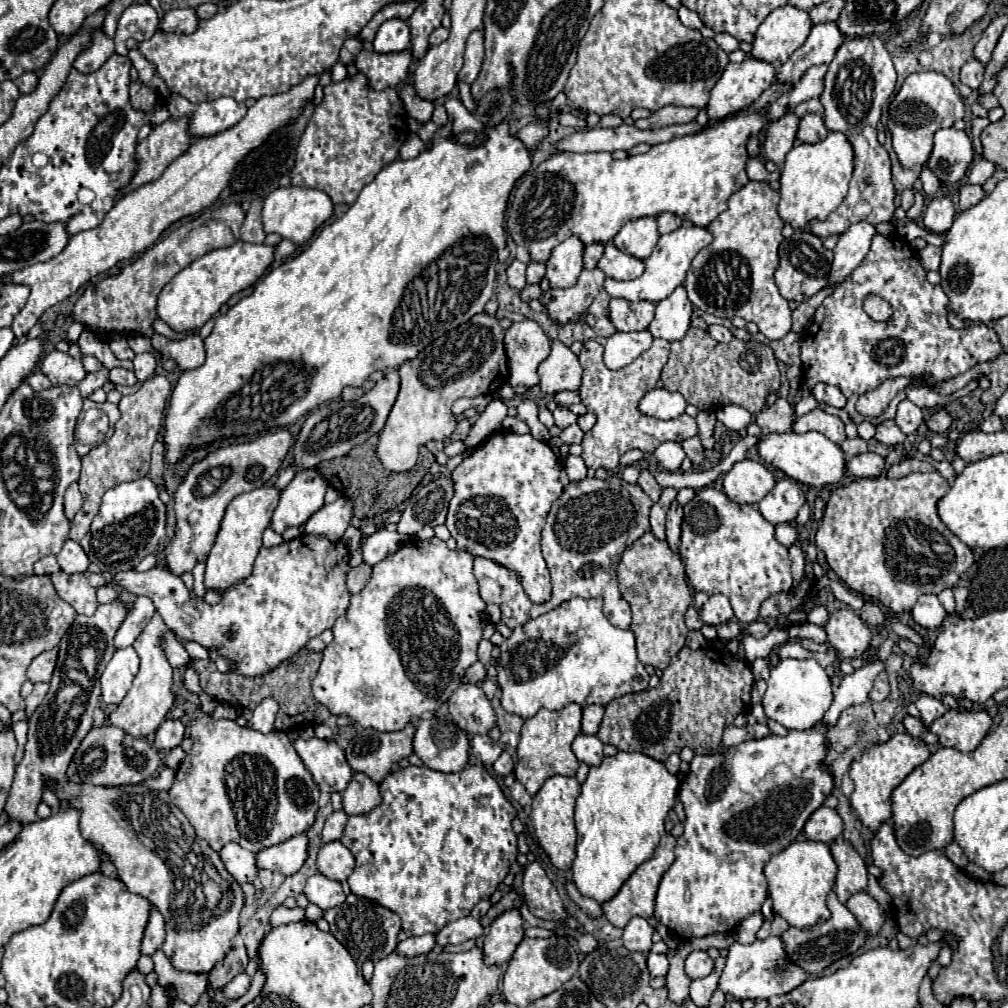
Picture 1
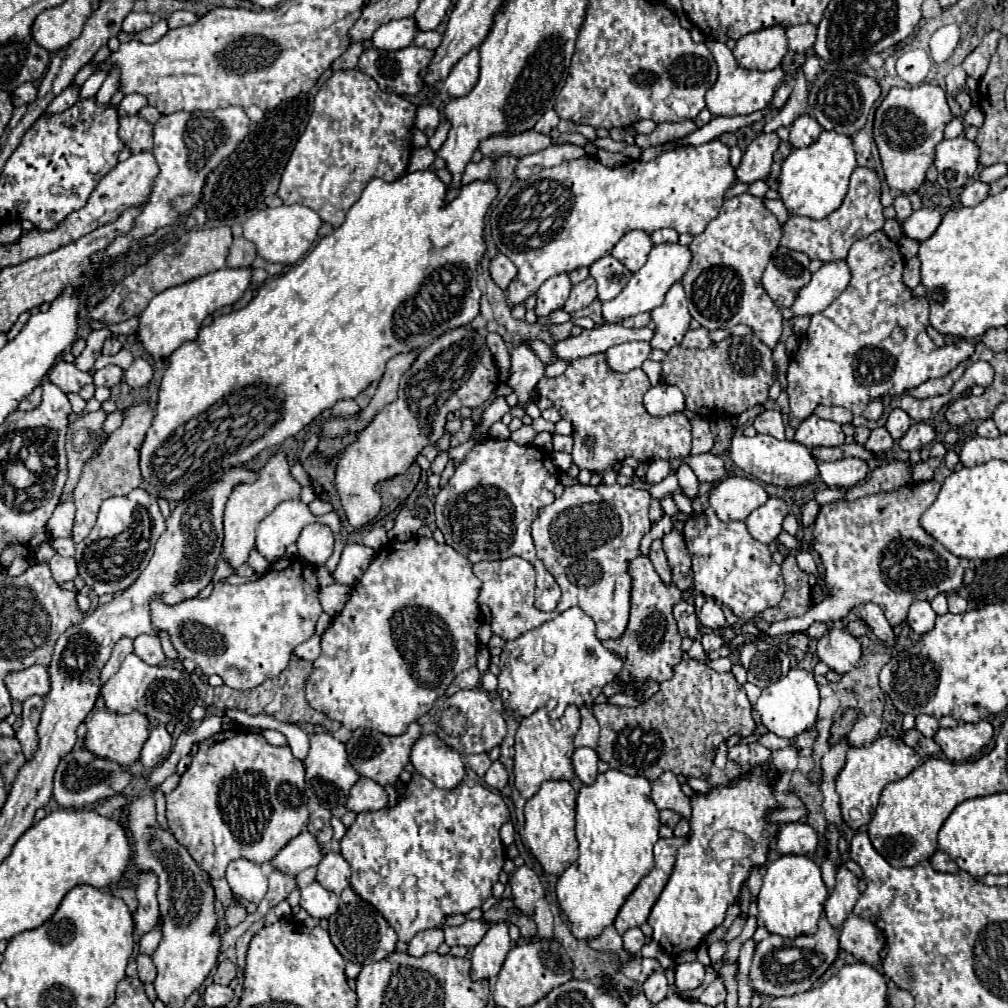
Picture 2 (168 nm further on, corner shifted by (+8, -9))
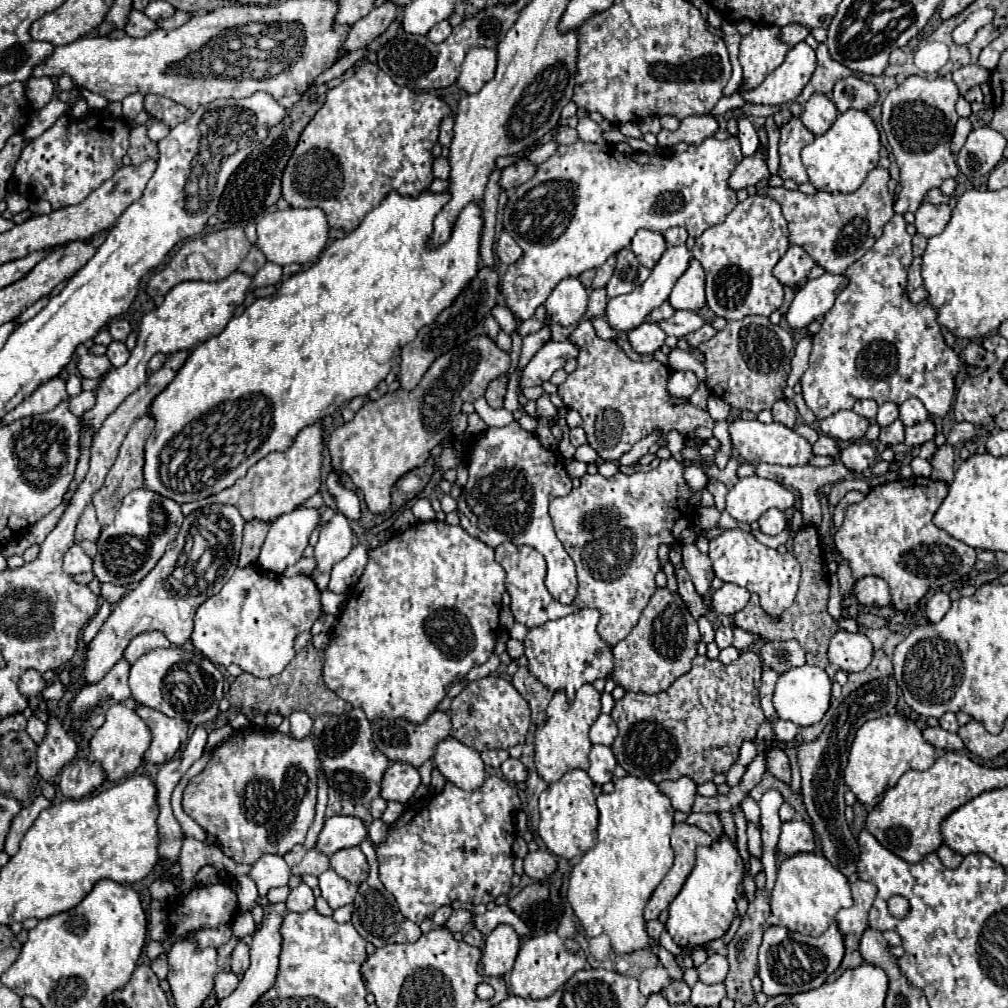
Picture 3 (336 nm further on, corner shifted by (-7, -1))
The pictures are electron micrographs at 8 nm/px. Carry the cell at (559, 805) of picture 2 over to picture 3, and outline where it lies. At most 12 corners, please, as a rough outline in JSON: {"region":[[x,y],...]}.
{"region":[[567,772],[539,796],[539,836],[571,860],[597,840],[593,780]]}

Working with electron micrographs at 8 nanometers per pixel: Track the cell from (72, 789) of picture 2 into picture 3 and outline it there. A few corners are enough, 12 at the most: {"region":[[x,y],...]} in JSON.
{"region":[[75,758],[59,776],[63,796],[79,800],[107,780],[99,762]]}

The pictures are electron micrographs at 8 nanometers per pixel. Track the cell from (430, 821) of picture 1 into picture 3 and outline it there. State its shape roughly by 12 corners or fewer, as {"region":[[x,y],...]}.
{"region":[[445,782],[375,846],[421,924],[509,894],[519,794]]}

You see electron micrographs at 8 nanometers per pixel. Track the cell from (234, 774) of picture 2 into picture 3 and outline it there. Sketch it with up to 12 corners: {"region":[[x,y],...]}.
{"region":[[269,728],[223,742],[183,810],[237,864],[315,818],[317,752]]}

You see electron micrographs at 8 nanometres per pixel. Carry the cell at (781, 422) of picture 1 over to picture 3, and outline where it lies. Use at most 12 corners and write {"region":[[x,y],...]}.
{"region":[[787,400],[771,408],[773,420],[789,428],[795,426],[797,412]]}

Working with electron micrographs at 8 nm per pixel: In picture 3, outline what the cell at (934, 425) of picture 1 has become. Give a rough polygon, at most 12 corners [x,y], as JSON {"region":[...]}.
{"region":[[931,420],[905,428],[905,444],[921,446],[935,438]]}

